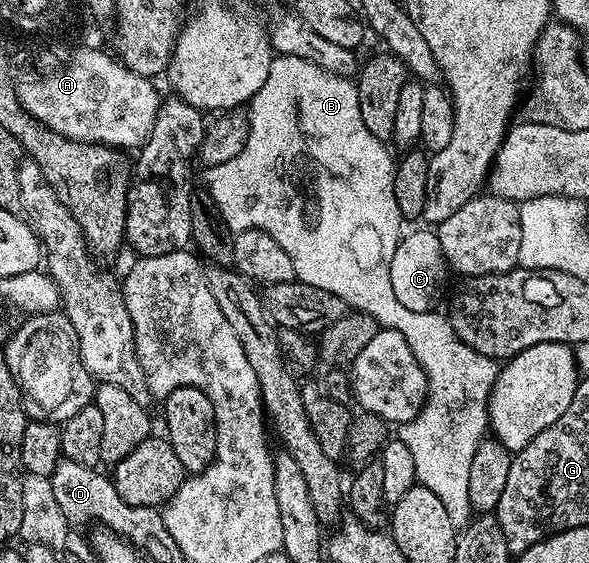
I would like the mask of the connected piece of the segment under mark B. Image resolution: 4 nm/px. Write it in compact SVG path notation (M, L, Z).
M277 55L270 66L270 74L266 74L266 82L262 82L262 90L258 90L258 94L252 96L250 103L247 105L246 113L248 137L246 138L245 148L230 162L222 162L221 165L213 167L207 173L209 176L206 191L214 198L218 210L231 232L235 234L245 232L248 228L260 228L266 234L270 234L270 238L274 238L278 242L278 246L282 246L282 250L286 250L286 254L290 254L290 262L294 262L296 280L299 283L318 286L322 290L330 290L330 294L338 294L338 298L345 300L349 309L370 314L380 328L393 328L399 334L405 336L407 345L410 346L414 352L414 357L417 358L422 370L428 376L428 397L427 403L414 420L399 425L398 439L408 447L410 454L414 454L414 470L418 483L423 488L427 484L432 484L432 490L436 488L434 494L440 492L438 499L442 501L442 506L446 506L446 514L450 514L450 522L457 530L465 529L474 516L470 506L470 494L468 493L470 462L474 458L474 450L478 450L478 442L485 439L486 433L489 431L488 399L496 381L498 364L497 361L491 360L486 354L478 354L478 350L466 346L466 342L462 342L462 338L458 338L454 326L448 321L448 317L443 311L415 312L414 310L406 310L406 306L402 306L392 296L390 262L394 262L394 250L399 246L402 239L402 231L400 232L402 217L398 210L398 198L394 198L396 164L394 163L394 156L392 160L391 154L388 153L389 145L385 141L374 138L374 134L370 134L370 130L366 130L366 122L362 122L362 110L360 109L360 99L355 83L345 76L330 74L326 70L322 70L322 66L314 66L314 62L310 62L306 58Z

